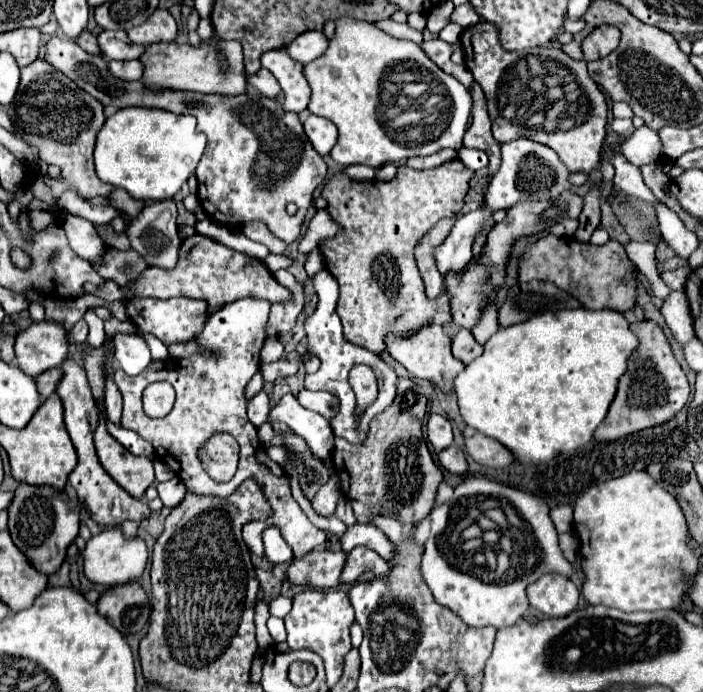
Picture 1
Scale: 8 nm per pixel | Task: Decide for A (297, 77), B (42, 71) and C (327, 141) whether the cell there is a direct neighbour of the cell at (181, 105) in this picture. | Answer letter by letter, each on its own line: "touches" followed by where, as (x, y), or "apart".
A: touches (286, 110)
B: touches (73, 80)
C: touches (311, 143)

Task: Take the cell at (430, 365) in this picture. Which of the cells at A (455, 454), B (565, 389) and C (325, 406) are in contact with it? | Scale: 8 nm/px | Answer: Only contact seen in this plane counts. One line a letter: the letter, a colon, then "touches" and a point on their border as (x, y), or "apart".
A: apart
B: touches (455, 377)
C: apart

